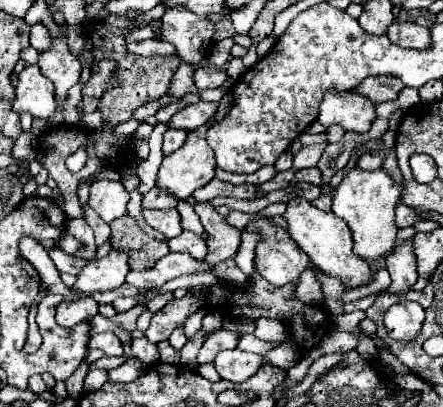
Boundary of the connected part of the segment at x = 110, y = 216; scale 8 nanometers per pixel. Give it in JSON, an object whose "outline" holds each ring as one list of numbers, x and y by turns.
{"outline":[[99,179,91,183,89,207,95,209,105,223,111,223,113,219,127,213,127,201,129,201,129,193,121,185,121,181]]}

